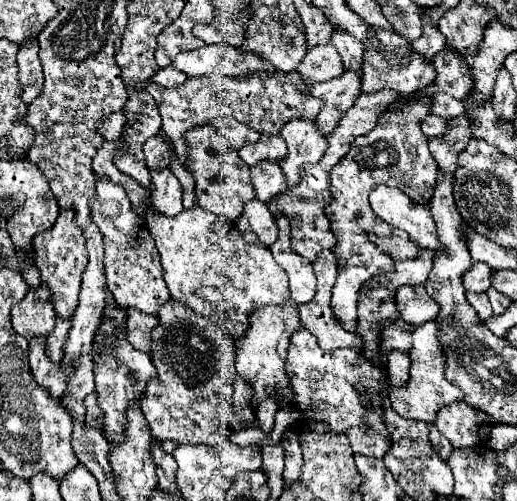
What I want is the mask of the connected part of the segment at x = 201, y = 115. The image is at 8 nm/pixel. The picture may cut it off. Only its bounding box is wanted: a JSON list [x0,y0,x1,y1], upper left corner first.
[147,71,323,173]

